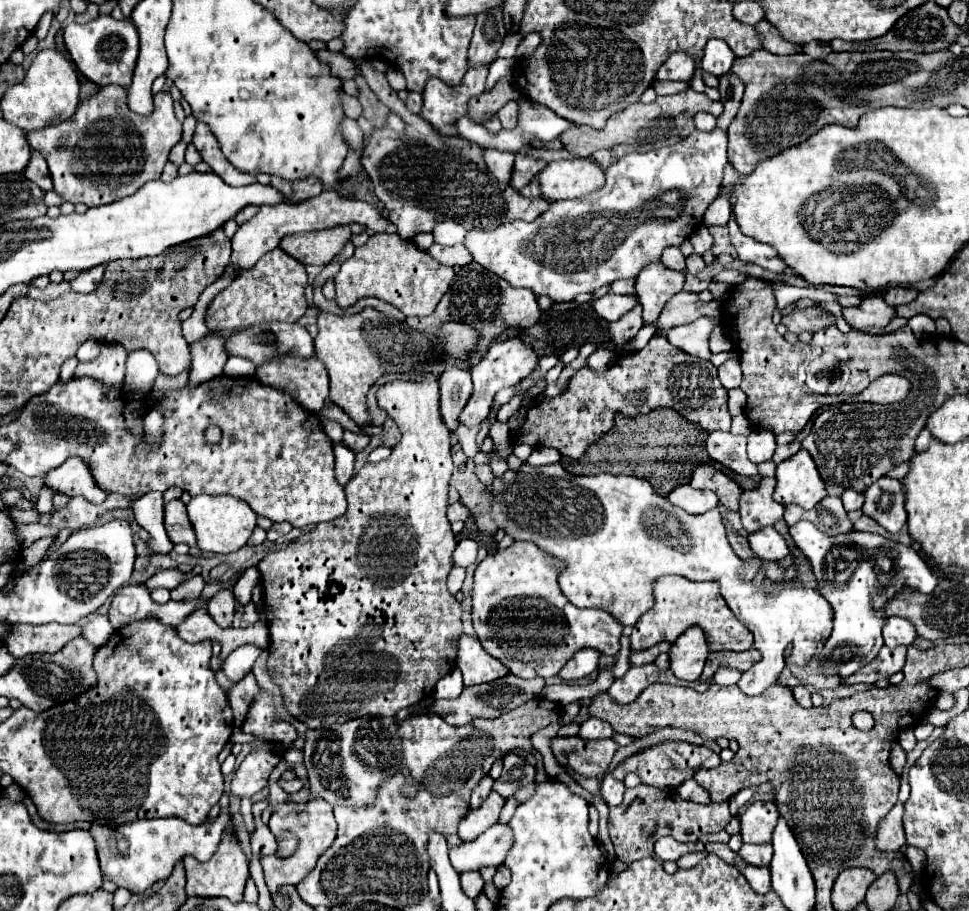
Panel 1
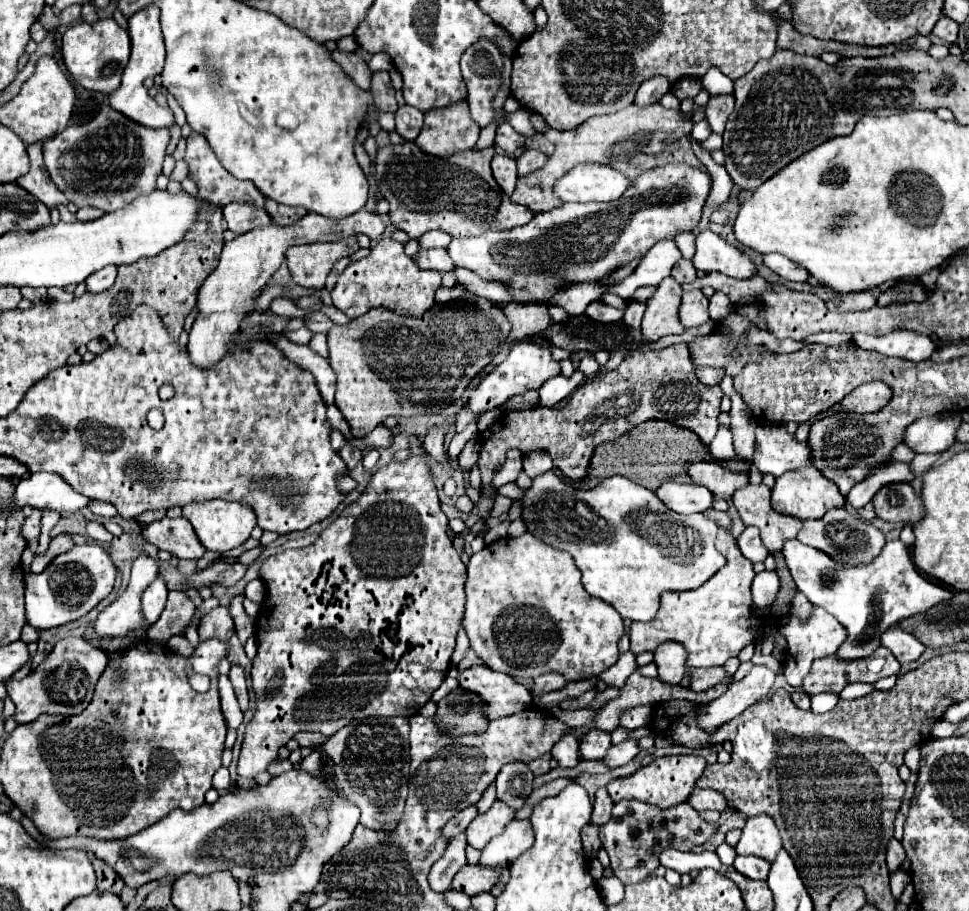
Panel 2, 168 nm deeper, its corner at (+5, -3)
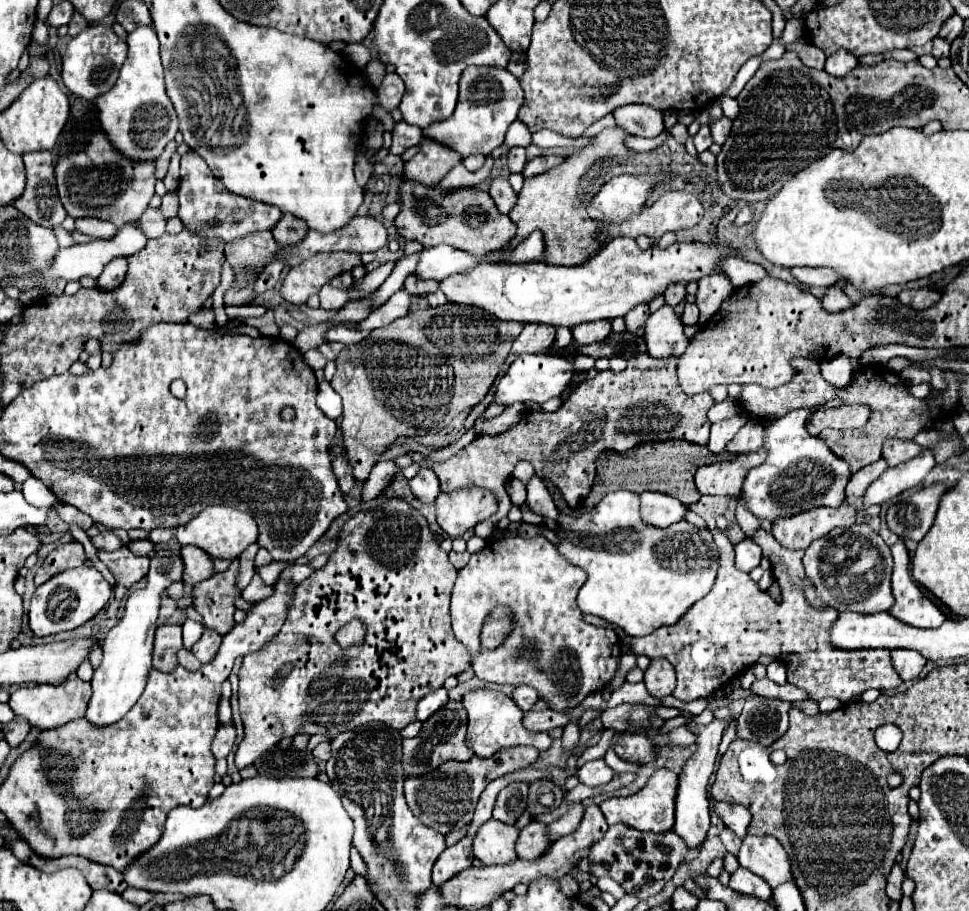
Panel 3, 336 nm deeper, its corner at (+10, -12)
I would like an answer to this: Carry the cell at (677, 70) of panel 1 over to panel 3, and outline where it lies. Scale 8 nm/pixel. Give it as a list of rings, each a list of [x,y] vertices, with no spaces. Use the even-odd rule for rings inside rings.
[[[641,103],[623,105],[613,111],[613,117],[617,125],[629,131],[631,135],[657,137],[665,129],[663,113],[659,109],[649,109],[649,105],[641,105]]]

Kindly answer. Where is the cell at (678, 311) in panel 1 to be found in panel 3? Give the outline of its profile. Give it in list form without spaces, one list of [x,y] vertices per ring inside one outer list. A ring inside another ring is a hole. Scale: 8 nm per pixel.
[[[685,303],[685,311],[681,315],[683,325],[697,325],[699,321],[699,307],[695,303]]]

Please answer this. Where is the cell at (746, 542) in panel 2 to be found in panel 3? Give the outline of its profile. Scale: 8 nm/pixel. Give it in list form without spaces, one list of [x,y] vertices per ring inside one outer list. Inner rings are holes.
[[[743,539],[735,545],[735,565],[737,569],[749,573],[753,571],[761,561],[761,547],[755,545],[751,539]]]

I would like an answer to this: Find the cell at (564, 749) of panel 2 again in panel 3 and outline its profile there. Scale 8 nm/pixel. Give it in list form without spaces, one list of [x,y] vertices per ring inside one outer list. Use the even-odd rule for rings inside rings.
[[[473,689],[467,691],[463,697],[463,707],[469,715],[469,729],[467,729],[467,745],[475,751],[479,757],[489,757],[501,747],[513,747],[513,745],[533,745],[539,751],[547,751],[553,743],[553,739],[547,732],[531,733],[521,725],[523,711],[517,707],[517,703],[499,691],[493,689]]]

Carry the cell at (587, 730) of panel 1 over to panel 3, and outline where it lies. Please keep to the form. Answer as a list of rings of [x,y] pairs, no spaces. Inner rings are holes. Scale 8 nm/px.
[[[595,759],[595,761],[587,761],[579,771],[577,777],[581,779],[583,785],[589,787],[597,787],[597,785],[605,785],[613,779],[613,769],[607,767],[607,763],[603,759]]]

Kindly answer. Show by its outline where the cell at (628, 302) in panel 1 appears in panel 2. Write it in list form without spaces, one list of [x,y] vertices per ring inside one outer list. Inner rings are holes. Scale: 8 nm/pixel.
[[[596,300],[596,302],[592,302],[592,304],[586,308],[586,316],[592,318],[592,320],[596,320],[596,322],[610,324],[610,322],[618,322],[618,320],[622,320],[624,312],[612,308],[612,306],[608,306],[608,304],[600,302],[600,300]]]

